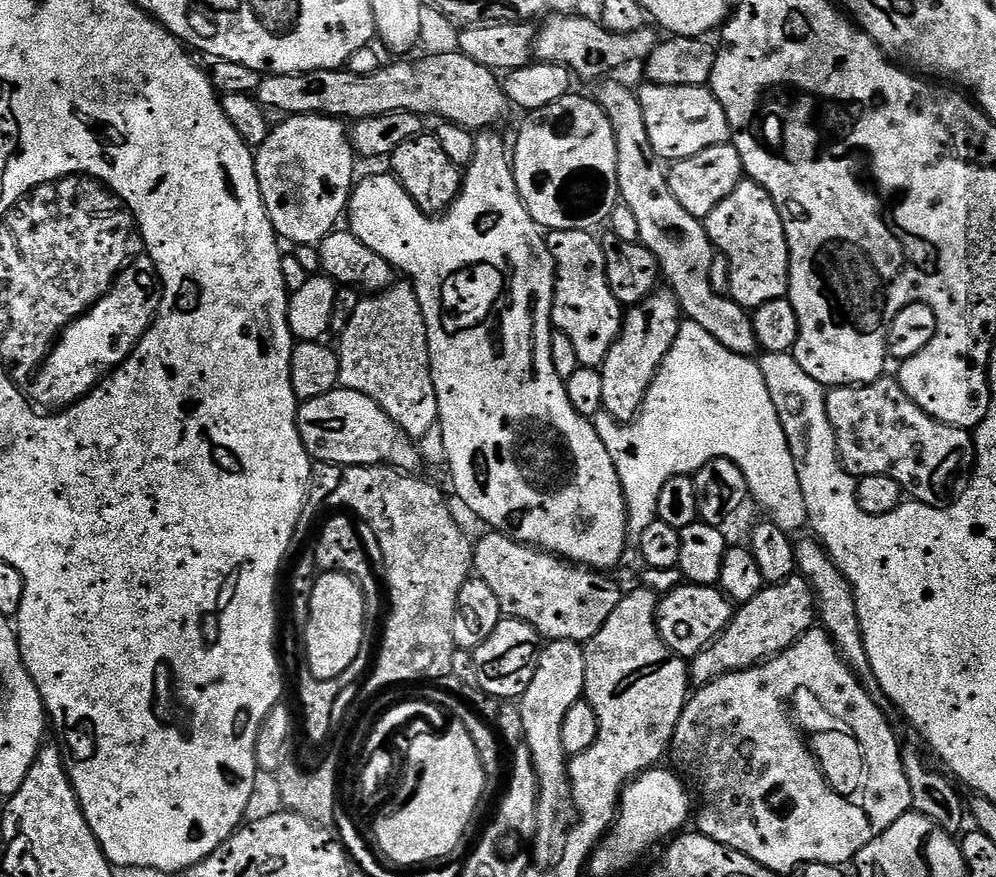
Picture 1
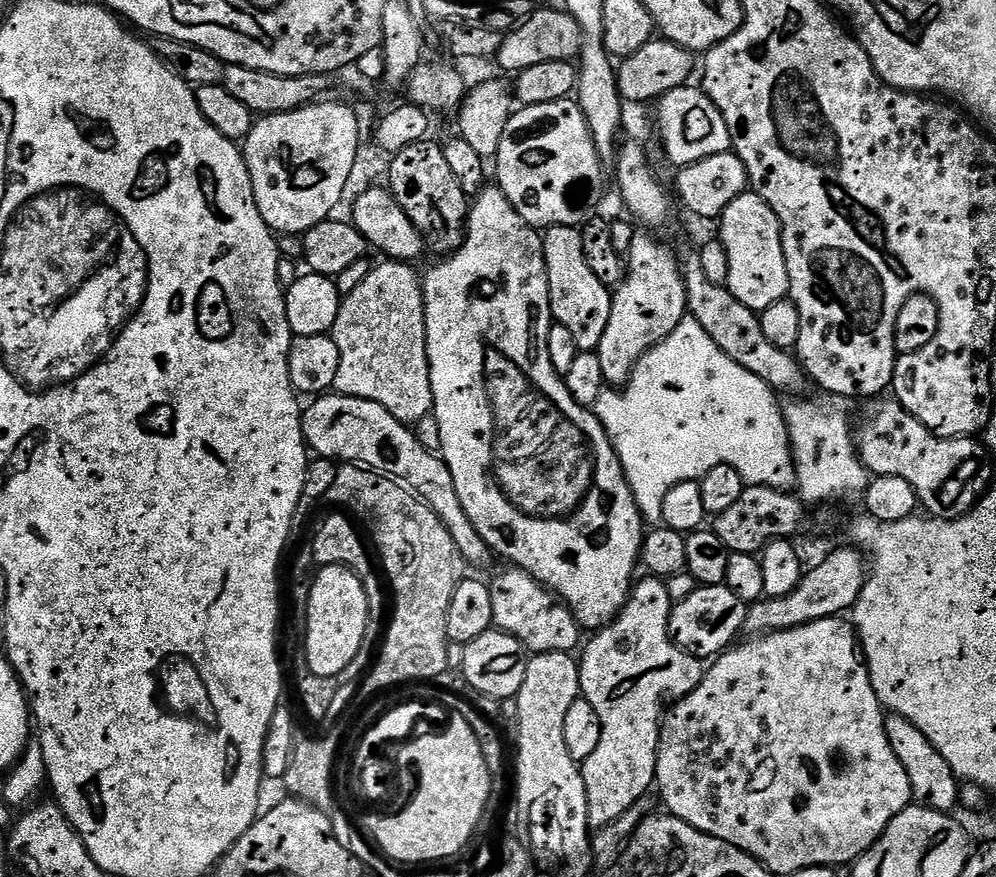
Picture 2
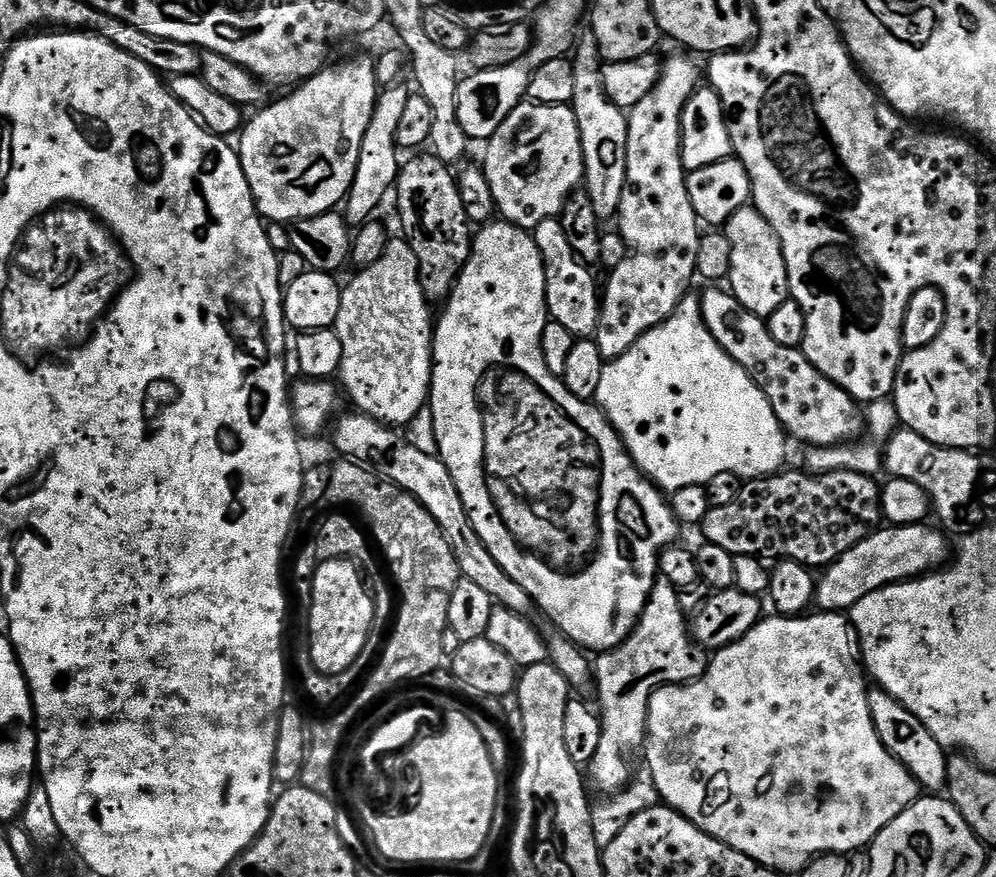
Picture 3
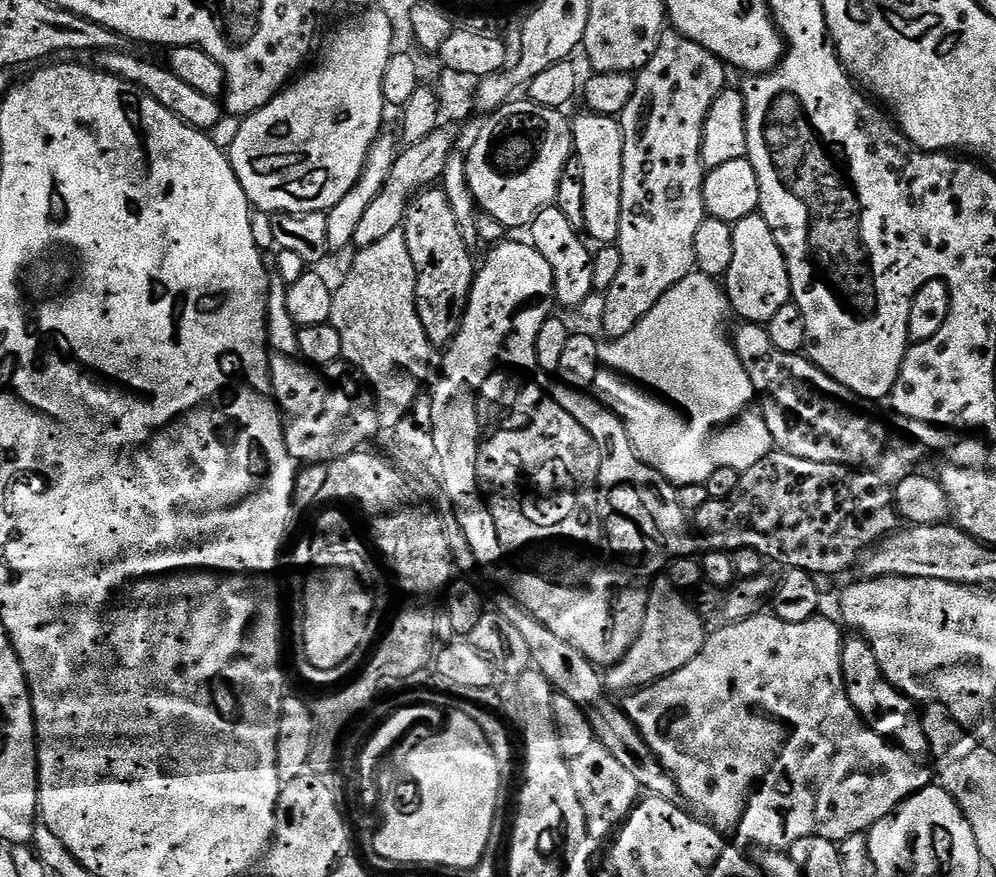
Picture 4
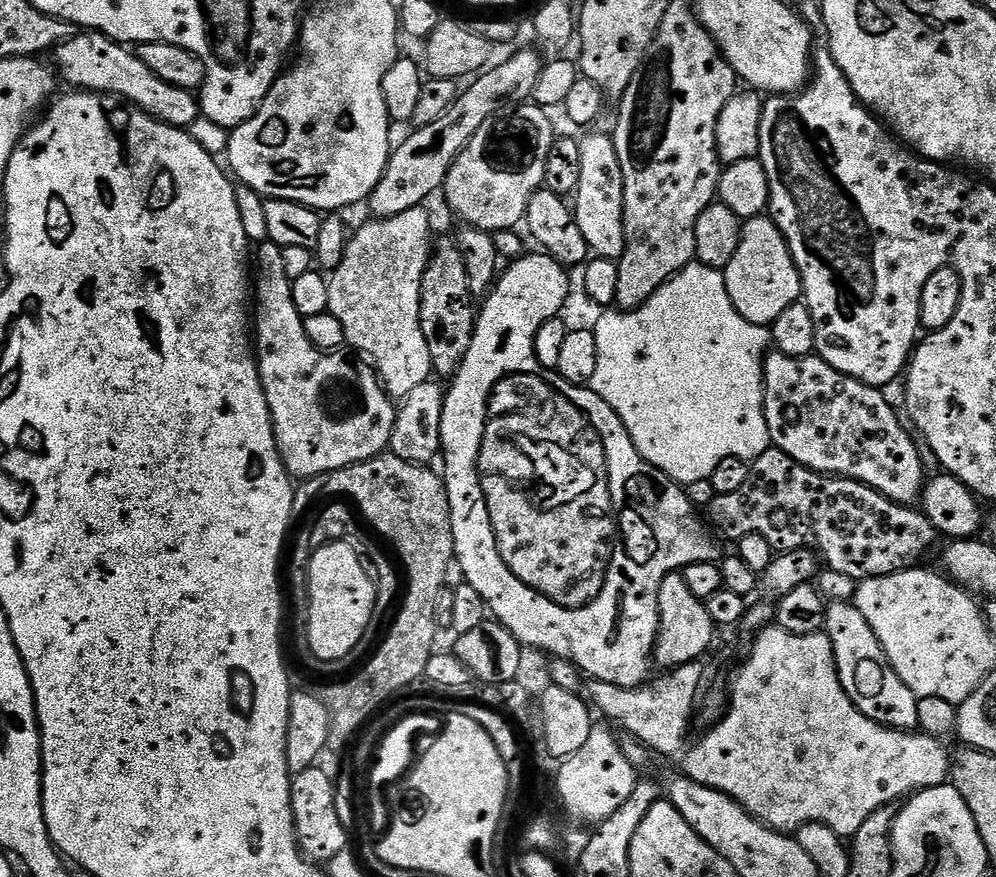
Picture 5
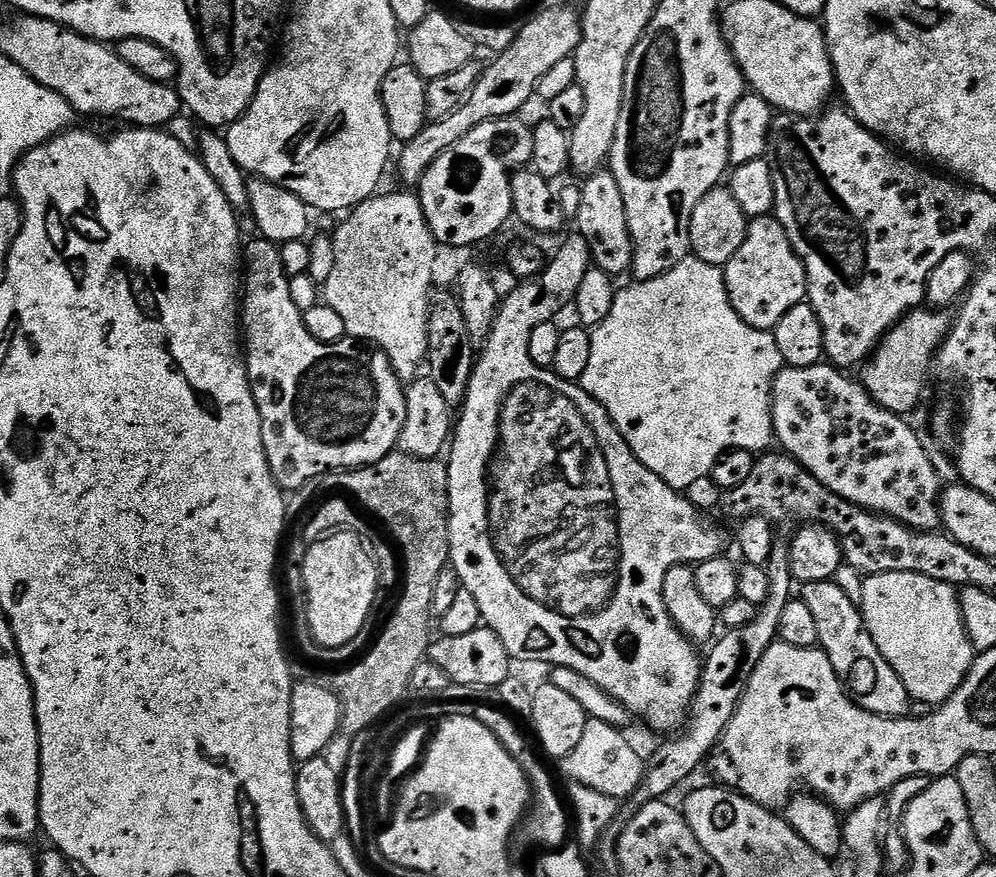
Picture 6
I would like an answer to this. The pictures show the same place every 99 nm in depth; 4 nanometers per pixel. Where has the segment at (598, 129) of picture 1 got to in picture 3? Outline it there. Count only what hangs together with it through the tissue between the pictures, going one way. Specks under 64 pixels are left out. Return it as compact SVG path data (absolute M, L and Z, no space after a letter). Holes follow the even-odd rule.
M522 102L498 126L498 130L486 141L482 167L490 190L494 190L494 202L499 215L507 223L516 224L525 230L534 230L542 222L559 217L563 213L572 193L581 187L584 178L584 155L582 138L578 130L576 115L566 104L533 104Z

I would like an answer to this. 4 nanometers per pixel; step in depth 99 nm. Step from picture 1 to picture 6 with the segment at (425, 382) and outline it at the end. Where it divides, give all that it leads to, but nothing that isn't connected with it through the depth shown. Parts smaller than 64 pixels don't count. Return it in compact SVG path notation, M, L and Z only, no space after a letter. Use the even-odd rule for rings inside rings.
M400 191L404 192L392 192L389 196L377 194L371 200L364 200L341 219L345 220L337 226L336 232L333 231L331 233L332 246L334 248L334 274L330 274L330 278L322 286L322 300L323 303L328 304L342 317L342 322L346 322L346 330L349 337L361 342L371 342L375 347L382 349L390 358L392 368L397 376L400 377L401 381L408 382L421 371L428 354L428 306L430 303L430 293L433 291L432 275L436 272L436 251L438 251L438 245L424 217L419 195L412 193L411 196L408 193L411 191Z

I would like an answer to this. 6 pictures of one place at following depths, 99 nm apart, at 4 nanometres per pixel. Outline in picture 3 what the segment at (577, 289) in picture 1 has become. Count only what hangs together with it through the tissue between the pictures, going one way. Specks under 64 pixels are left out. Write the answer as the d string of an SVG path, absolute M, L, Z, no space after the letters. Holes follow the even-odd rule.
M553 218L542 222L534 229L536 245L544 259L544 269L548 279L548 314L557 320L570 334L577 338L588 338L600 326L600 306L602 288L596 285L596 276L591 267L577 256L570 244L570 238L563 223Z

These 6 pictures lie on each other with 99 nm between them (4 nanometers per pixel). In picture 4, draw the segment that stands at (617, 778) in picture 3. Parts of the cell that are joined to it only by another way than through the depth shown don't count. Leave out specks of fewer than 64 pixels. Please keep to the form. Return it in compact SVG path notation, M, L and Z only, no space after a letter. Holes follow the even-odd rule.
M666 574L657 576L650 585L646 618L638 638L626 655L607 669L609 693L631 694L674 674L674 670L682 670L682 666L686 666L686 662L690 662L690 658L697 656L704 648L704 624L705 617L696 613L689 597L674 586L672 579Z

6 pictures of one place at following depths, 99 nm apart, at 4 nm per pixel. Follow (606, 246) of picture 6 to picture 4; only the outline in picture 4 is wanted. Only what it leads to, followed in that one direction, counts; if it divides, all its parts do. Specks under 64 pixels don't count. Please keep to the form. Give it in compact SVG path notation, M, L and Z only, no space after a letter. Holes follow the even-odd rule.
M585 111L584 116L572 120L572 143L586 181L586 226L583 231L593 236L600 246L612 246L620 239L622 226L622 158L624 139L620 121L614 116L599 116Z

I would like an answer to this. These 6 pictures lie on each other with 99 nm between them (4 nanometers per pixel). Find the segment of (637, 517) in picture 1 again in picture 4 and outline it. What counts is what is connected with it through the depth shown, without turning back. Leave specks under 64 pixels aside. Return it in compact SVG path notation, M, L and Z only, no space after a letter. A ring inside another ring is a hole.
M694 270L686 278L682 278L682 282L678 282L670 290L666 290L666 294L662 294L662 298L654 306L654 310L650 310L650 314L646 314L646 318L642 318L642 322L638 322L638 326L634 326L634 330L630 330L624 336L609 339L608 344L605 343L600 349L600 363L607 370L601 370L595 382L595 387L600 388L601 394L599 393L599 395L606 401L607 407L611 408L623 420L630 442L634 446L634 450L640 455L640 459L646 461L651 468L661 472L671 484L677 486L707 484L710 474L714 474L714 470L722 470L723 468L743 470L754 466L754 462L762 462L762 458L766 458L774 451L772 435L764 421L763 411L756 409L755 412L751 408L752 399L757 399L758 393L756 386L750 382L750 378L746 374L740 356L736 353L735 343L730 339L728 297L725 289L721 285L719 288L716 284L719 283L713 277L707 276L705 272Z

